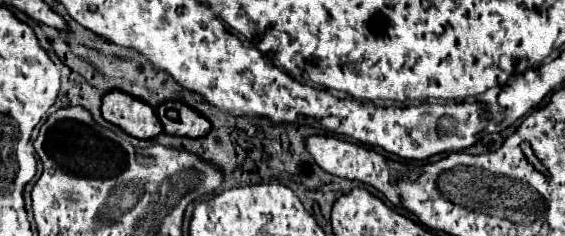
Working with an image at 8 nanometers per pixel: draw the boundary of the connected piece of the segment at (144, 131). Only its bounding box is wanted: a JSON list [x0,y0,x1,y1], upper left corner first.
[101,89,163,139]

